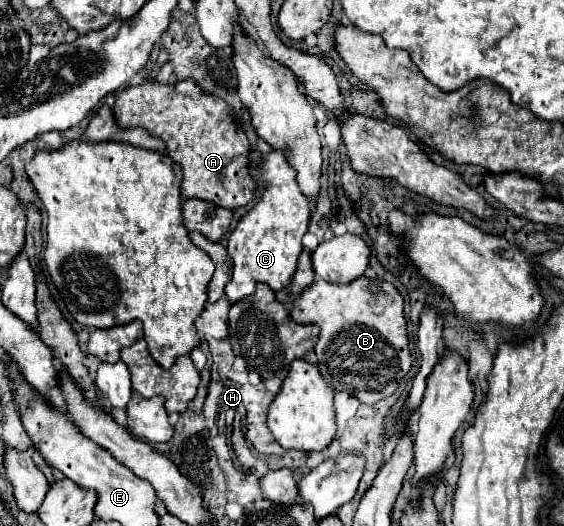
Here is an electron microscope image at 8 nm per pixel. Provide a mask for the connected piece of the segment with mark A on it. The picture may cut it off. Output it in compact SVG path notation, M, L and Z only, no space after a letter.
M186 79L174 85L144 81L142 85L126 87L118 93L112 111L118 127L144 127L152 137L166 143L166 155L172 157L184 173L180 185L182 199L186 199L182 203L184 227L218 241L230 225L230 209L248 205L254 197L254 181L246 169L250 143L232 107L216 95L204 93L192 79Z

